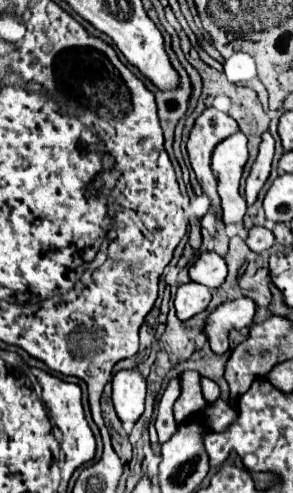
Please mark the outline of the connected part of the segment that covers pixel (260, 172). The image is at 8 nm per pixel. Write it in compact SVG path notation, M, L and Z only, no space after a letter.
M264 132L258 158L256 158L256 162L252 164L250 176L246 178L246 200L248 200L248 204L254 204L254 202L256 202L256 196L258 196L258 192L260 192L260 188L262 188L264 182L268 180L272 156L274 156L274 138L272 138L270 132Z

